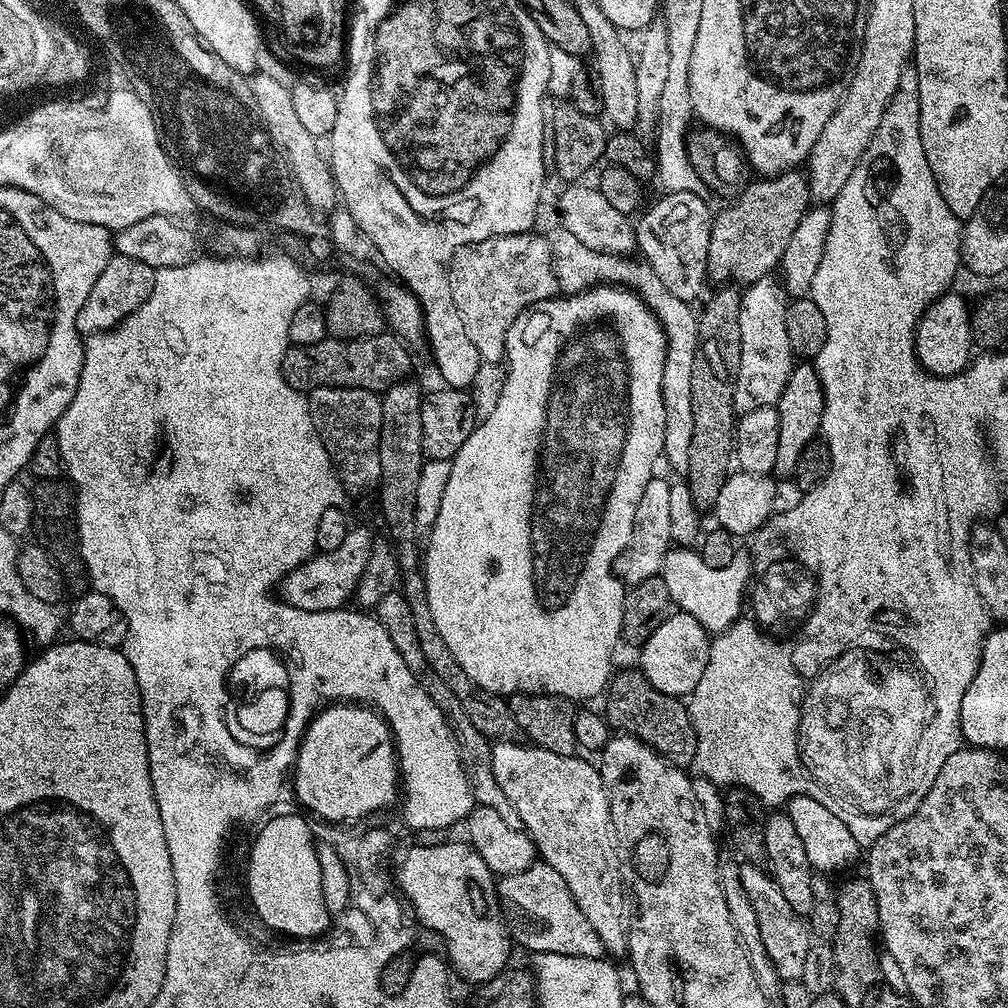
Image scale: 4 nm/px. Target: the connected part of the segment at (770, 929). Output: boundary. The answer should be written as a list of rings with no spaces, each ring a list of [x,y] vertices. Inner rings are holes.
[[[741,863],[740,877],[742,878],[742,890],[746,890],[746,898],[750,898],[750,906],[754,906],[754,918],[758,918],[758,934],[762,934],[762,946],[766,948],[766,954],[770,958],[774,970],[778,970],[781,981],[798,980],[806,963],[806,950],[810,950],[810,946],[814,942],[805,917],[799,916],[790,906],[790,902],[786,902],[782,890],[778,890],[771,875],[760,864]]]

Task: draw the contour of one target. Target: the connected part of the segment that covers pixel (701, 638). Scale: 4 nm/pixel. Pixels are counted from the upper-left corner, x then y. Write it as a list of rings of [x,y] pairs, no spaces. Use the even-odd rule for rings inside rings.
[[[673,611],[639,647],[639,671],[656,690],[677,698],[687,697],[692,694],[694,687],[698,686],[698,681],[702,678],[702,671],[705,670],[706,662],[709,660],[710,644],[707,629],[701,626],[693,615],[689,612]]]

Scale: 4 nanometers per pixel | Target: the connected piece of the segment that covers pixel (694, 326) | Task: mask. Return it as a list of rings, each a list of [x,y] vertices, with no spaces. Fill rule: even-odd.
[[[562,226],[557,227],[557,232],[553,236],[549,235],[547,241],[552,247],[552,271],[556,274],[556,287],[561,293],[585,292],[590,287],[602,284],[631,288],[658,318],[666,338],[666,366],[662,366],[662,406],[666,406],[666,438],[664,439],[663,459],[666,464],[668,460],[669,466],[677,468],[680,474],[687,473],[690,438],[694,434],[694,406],[690,406],[690,374],[694,371],[694,354],[698,350],[698,326],[700,325],[693,305],[682,298],[674,298],[674,294],[670,294],[670,290],[666,290],[662,278],[658,278],[658,274],[654,274],[654,270],[649,264],[645,264],[643,259],[632,260],[631,255],[615,256],[609,252],[602,252],[598,248],[582,246],[582,242],[578,242],[578,238],[574,238],[574,234],[570,234],[570,230],[566,230]]]

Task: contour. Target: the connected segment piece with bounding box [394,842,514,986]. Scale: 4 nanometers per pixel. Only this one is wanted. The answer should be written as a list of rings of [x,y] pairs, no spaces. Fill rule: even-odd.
[[[420,844],[401,858],[394,875],[403,883],[406,895],[416,900],[424,921],[441,924],[443,951],[455,975],[479,986],[509,967],[508,955],[514,945],[496,896],[498,880],[471,844]]]

